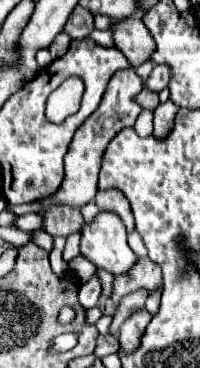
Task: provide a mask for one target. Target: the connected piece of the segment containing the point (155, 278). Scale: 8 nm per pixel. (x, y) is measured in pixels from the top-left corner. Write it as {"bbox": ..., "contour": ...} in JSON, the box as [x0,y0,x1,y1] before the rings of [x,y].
{"bbox":[112,257,162,305],"contour":[[[138,257],[136,265],[126,275],[116,277],[114,283],[114,295],[112,301],[118,305],[124,295],[128,295],[138,289],[149,291],[162,290],[162,271],[159,265],[152,263],[148,257]]]}

